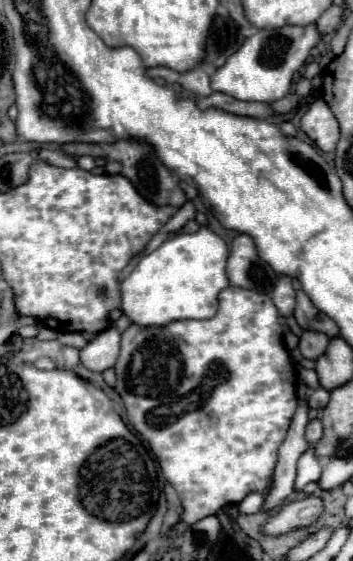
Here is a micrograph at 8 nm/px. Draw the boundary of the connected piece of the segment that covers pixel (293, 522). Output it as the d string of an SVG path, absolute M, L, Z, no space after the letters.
M306 496L284 504L278 512L270 514L268 520L260 526L264 536L284 536L300 528L312 526L324 512L324 502L318 496Z

